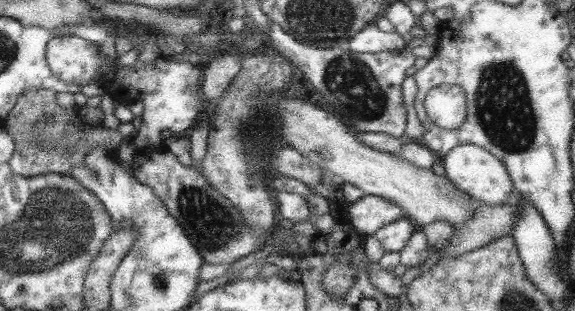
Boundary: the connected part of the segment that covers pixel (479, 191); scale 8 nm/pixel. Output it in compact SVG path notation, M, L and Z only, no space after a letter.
M459 145L443 158L440 158L439 161L442 163L446 178L454 183L460 191L472 198L476 198L481 204L488 207L506 204L509 194L513 190L512 181L502 161L494 158L486 150L482 150L478 146Z

